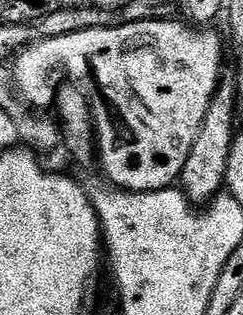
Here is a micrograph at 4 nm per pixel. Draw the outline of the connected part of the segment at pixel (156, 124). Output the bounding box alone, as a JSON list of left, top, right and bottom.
[17,16,224,193]

